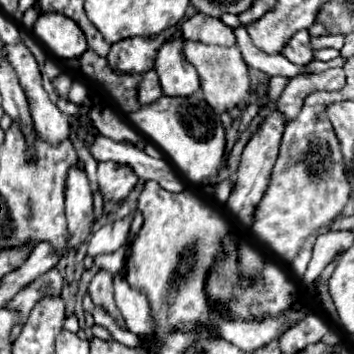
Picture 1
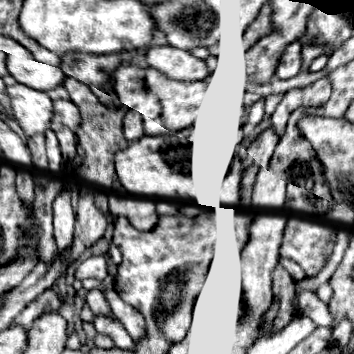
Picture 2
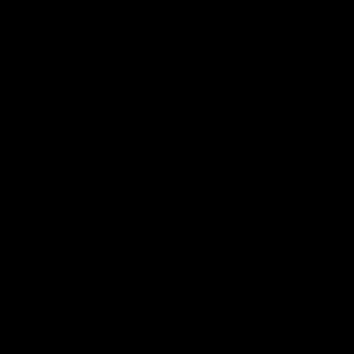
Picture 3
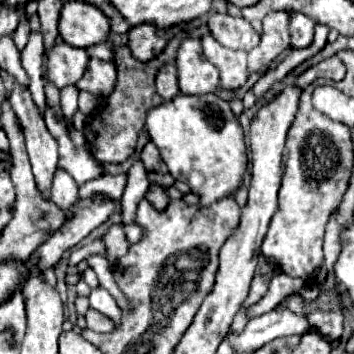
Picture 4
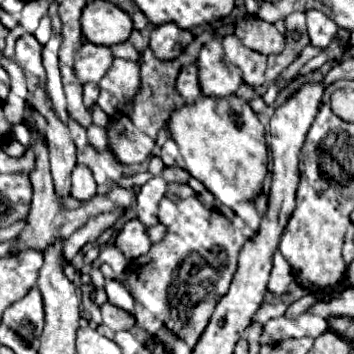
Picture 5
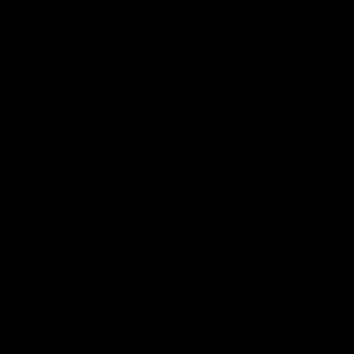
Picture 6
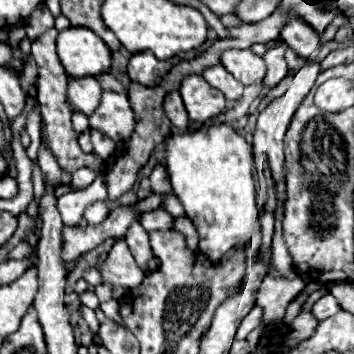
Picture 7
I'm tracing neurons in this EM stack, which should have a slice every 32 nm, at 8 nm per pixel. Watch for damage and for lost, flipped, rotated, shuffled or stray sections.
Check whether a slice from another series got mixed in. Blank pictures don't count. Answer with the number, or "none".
none

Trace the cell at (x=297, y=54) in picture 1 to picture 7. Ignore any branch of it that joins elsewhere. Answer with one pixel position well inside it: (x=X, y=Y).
(x=296, y=32)

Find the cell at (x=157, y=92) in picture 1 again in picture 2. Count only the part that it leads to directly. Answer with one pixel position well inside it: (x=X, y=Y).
(x=134, y=130)

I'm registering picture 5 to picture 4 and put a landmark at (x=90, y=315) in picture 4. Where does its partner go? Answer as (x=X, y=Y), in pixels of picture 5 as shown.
(x=107, y=314)

